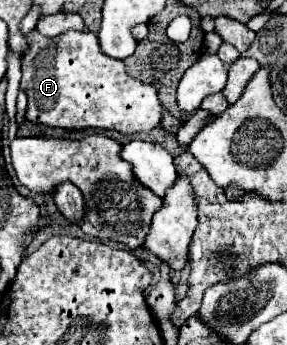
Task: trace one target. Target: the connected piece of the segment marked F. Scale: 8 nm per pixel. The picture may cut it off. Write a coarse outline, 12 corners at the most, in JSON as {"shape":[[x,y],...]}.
{"shape":[[92,31],[28,35],[26,119],[124,135],[160,125],[156,89]]}

